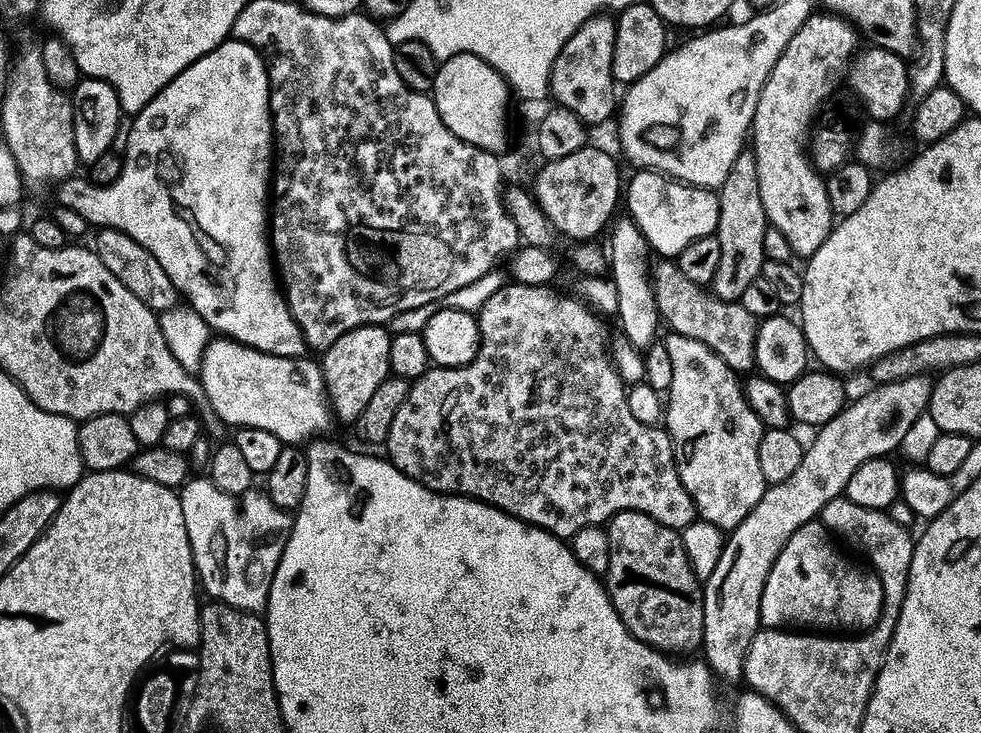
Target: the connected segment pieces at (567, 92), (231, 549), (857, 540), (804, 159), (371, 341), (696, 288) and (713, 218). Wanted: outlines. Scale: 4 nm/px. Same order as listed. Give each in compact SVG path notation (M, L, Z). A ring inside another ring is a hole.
M608 14L595 16L573 34L552 67L551 97L586 126L606 123L618 108L618 92L613 78L614 46L617 45L616 20Z
M189 479L179 489L178 495L182 502L182 514L186 520L224 520L224 524L212 524L208 532L200 532L200 544L192 551L196 559L196 570L199 579L208 587L213 601L228 604L239 612L260 614L268 607L270 586L274 582L274 574L278 574L278 566L284 557L288 539L292 536L293 517L283 512L263 491L253 490L244 496L231 496L218 490L211 479Z
M841 498L824 507L822 523L833 537L841 536L850 547L857 548L872 563L869 564L871 571L877 576L910 576L916 540L898 521L888 516L887 511L864 509L847 498Z
M814 14L804 23L802 30L798 30L798 34L794 34L790 46L786 46L786 50L778 58L778 62L760 95L756 117L752 123L751 135L754 139L750 144L751 151L756 153L756 161L758 162L758 186L762 186L762 206L766 206L768 223L771 227L777 228L786 237L786 242L790 242L793 253L797 257L804 256L803 258L813 256L828 241L828 235L830 235L834 227L834 217L832 215L832 207L830 206L830 198L828 197L828 185L825 177L817 171L813 161L809 159L810 152L809 149L804 149L804 143L808 140L808 131L812 128L812 119L815 118L816 111L821 111L822 105L820 104L820 97L824 96L826 92L834 92L834 82L832 80L834 81L837 77L837 65L842 62L843 56L848 54L850 48L855 48L852 44L852 39L858 35L857 29L849 24L847 20L841 20L840 17L831 14L824 14L825 16L820 15Z
M373 326L361 329L361 332L347 332L323 353L322 375L326 396L339 423L341 420L344 424L355 425L378 388L392 376L390 346L393 333L388 331L387 327Z
M676 262L656 264L651 269L651 281L657 310L675 335L710 346L710 350L714 350L714 354L718 354L718 358L722 358L722 362L726 362L726 366L730 366L737 374L748 374L756 368L758 317L746 310L743 303L720 301L701 285L690 282Z
M637 171L626 188L627 213L635 221L653 253L660 258L679 258L686 246L715 235L721 220L719 195L712 190L683 184L664 173Z

